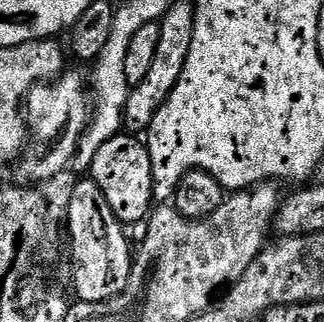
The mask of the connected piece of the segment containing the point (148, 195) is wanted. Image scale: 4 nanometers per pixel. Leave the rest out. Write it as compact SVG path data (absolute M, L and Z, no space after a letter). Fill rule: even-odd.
M119 134L113 136L96 153L92 162L89 175L104 190L104 198L108 198L108 206L112 206L112 214L122 225L141 225L149 217L152 211L154 198L154 179L152 178L152 162L150 151L146 149L145 143L137 135Z

